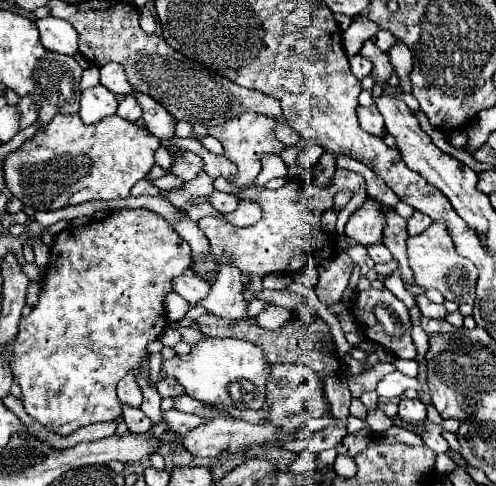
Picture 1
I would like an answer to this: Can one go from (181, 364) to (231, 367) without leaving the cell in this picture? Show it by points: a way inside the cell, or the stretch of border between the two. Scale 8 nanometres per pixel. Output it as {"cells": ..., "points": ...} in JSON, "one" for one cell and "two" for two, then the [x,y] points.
{"cells":"one","points":[[206,367]]}

